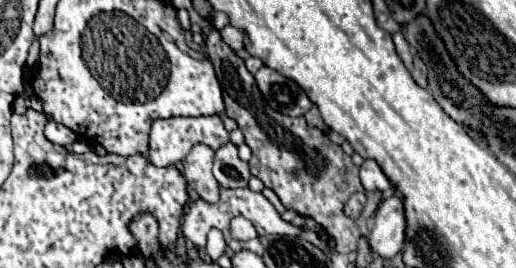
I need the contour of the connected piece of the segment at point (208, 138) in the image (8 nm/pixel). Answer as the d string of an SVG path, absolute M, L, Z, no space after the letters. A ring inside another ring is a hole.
M169 117L169 119L157 119L151 127L149 135L149 151L145 153L147 161L155 167L173 167L179 161L185 159L189 149L195 143L205 143L211 149L217 149L219 145L229 141L229 133L225 131L221 117Z

